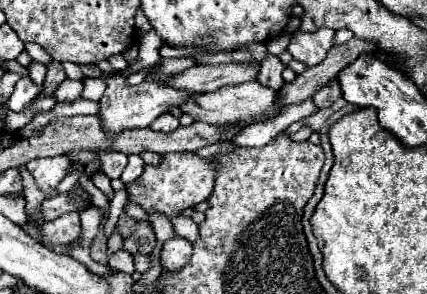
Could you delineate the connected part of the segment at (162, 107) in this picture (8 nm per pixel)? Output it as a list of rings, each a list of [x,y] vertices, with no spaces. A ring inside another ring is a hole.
[[[114,74],[104,80],[108,84],[104,96],[100,98],[100,112],[98,118],[108,132],[108,136],[116,136],[124,130],[134,130],[134,128],[148,128],[160,114],[168,112],[170,106],[180,106],[186,98],[190,98],[190,92],[180,92],[170,86],[162,86],[156,82],[142,82],[138,86],[132,86],[126,82],[124,76]]]

